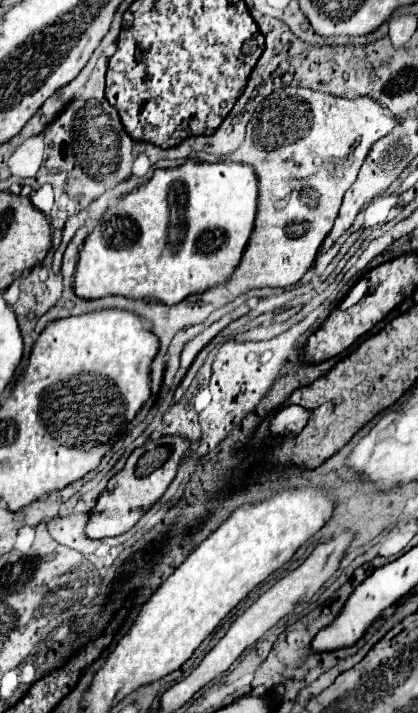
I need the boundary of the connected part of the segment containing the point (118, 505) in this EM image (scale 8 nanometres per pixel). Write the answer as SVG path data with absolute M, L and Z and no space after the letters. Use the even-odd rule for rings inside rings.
M162 436L158 440L148 440L144 446L136 448L130 454L130 458L126 460L124 468L110 478L106 490L98 496L98 502L92 508L90 516L88 516L88 524L86 524L86 532L84 534L88 534L88 538L92 538L92 540L100 540L100 538L118 536L118 534L124 534L126 530L130 530L146 514L146 510L166 492L166 488L170 486L170 482L176 476L176 470L178 470L182 454L188 448L190 448L190 442L186 438L182 438L182 436ZM150 454L158 454L156 470L150 472L148 476L138 476L136 474L138 462L144 456L152 460Z

